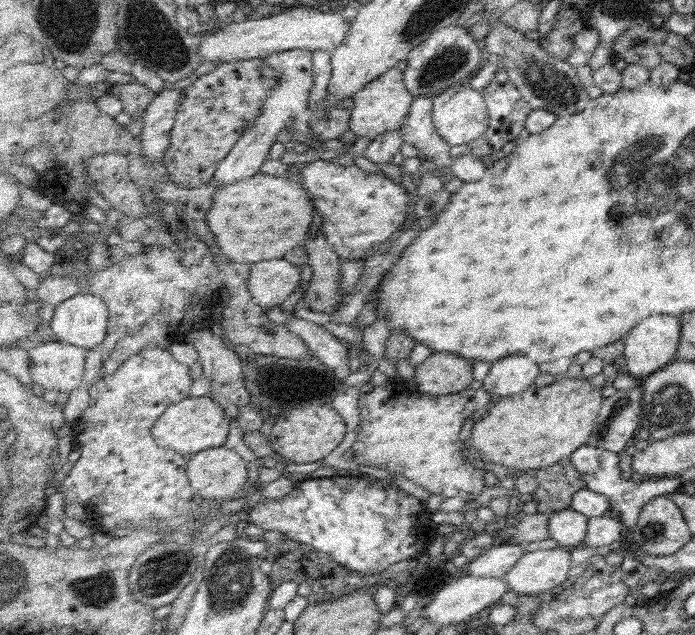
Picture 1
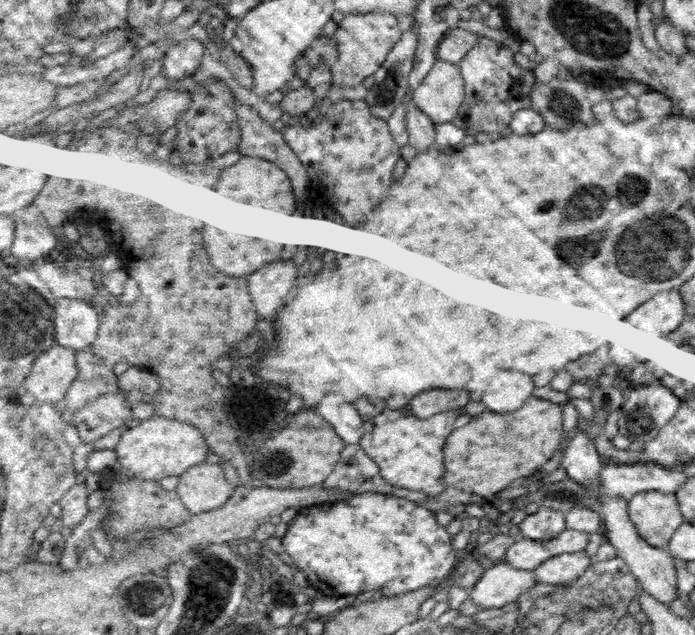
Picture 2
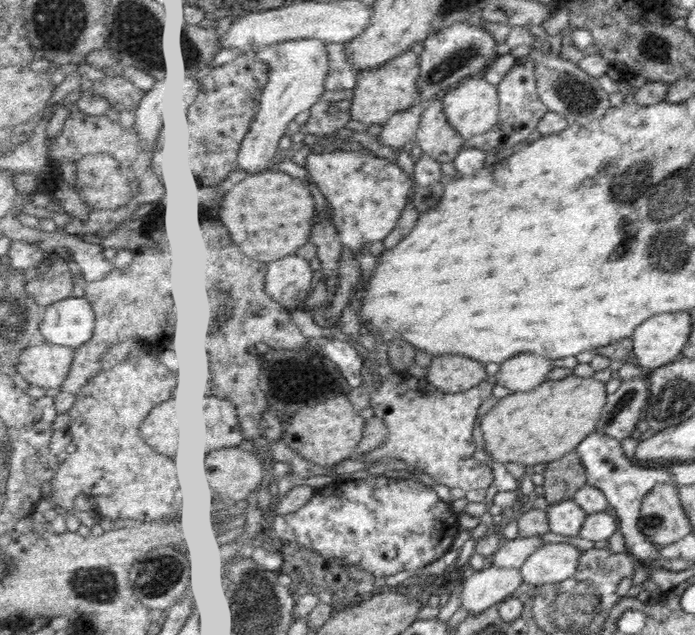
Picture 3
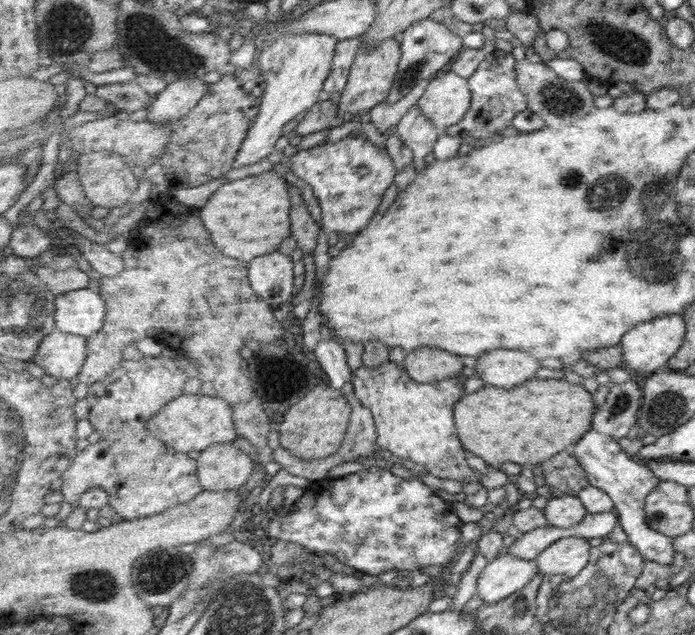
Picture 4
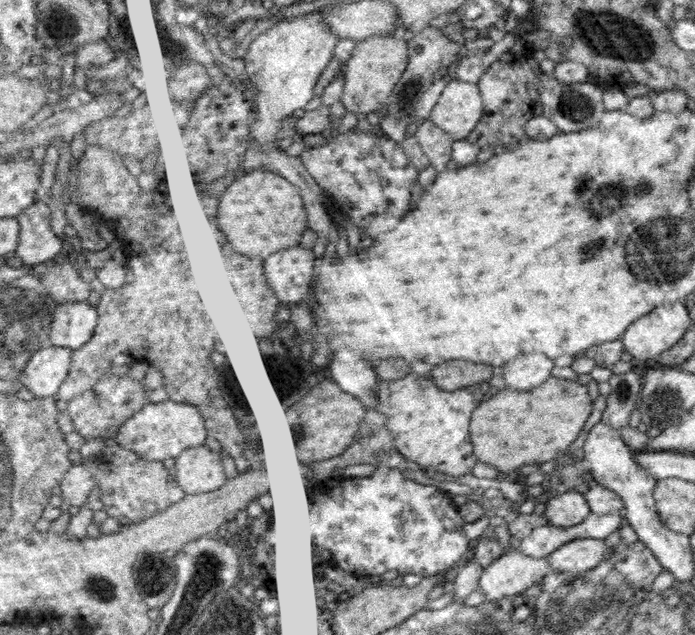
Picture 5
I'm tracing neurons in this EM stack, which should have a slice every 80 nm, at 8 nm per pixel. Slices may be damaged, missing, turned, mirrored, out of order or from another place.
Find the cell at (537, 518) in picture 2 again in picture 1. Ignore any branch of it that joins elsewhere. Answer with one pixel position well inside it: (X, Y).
(568, 528)

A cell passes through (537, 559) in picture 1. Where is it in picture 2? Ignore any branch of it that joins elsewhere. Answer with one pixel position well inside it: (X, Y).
(563, 569)

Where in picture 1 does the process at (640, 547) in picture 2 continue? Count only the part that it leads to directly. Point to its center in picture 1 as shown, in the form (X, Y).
(600, 468)

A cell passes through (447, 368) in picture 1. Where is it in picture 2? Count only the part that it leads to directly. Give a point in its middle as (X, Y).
(426, 405)

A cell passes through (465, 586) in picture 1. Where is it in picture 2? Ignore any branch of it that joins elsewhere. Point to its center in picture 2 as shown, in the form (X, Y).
(502, 585)

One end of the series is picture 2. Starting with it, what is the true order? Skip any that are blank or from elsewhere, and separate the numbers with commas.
2, 5, 4, 3, 1

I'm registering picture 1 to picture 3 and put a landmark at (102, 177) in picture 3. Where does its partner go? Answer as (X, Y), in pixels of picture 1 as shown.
(112, 174)

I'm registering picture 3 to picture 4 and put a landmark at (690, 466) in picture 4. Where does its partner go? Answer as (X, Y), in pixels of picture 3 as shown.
(686, 465)

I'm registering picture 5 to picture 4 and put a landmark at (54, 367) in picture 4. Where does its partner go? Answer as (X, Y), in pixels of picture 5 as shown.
(38, 381)

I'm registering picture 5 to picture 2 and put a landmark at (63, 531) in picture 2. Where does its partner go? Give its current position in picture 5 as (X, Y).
(71, 509)

